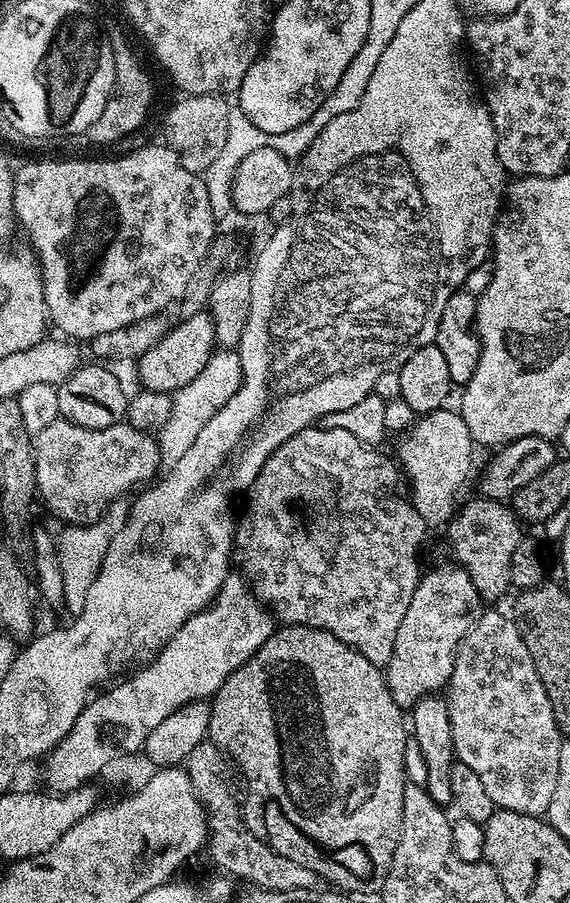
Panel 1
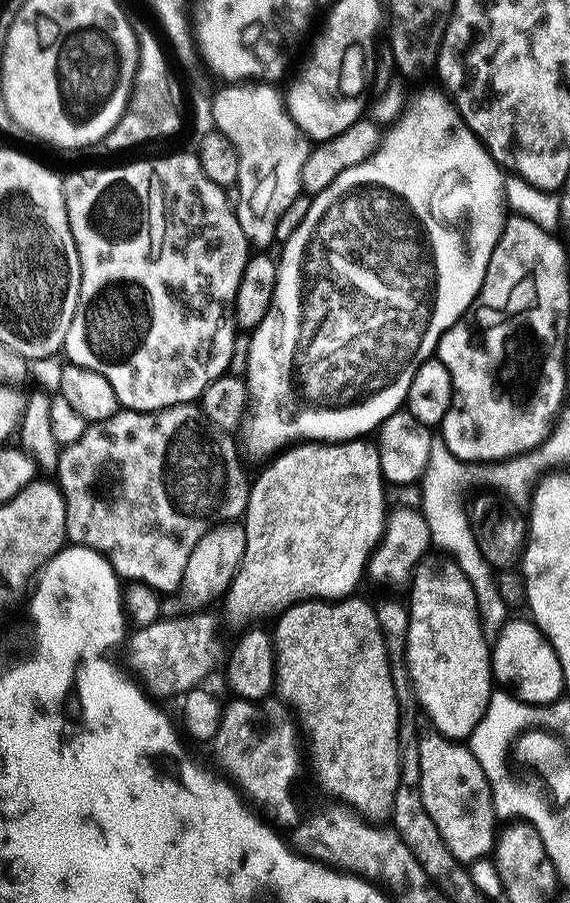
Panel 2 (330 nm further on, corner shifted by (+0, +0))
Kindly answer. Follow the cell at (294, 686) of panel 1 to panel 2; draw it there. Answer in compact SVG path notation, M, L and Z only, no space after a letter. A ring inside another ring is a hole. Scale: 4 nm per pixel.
M345 598L343 600L304 600L301 604L295 604L290 606L284 612L280 613L279 616L275 617L274 624L276 629L271 629L270 635L272 638L272 650L276 662L276 678L274 681L274 692L277 697L289 709L294 710L295 719L298 721L298 728L301 733L304 732L308 735L308 756L306 752L306 760L312 763L312 772L316 775L316 780L329 792L332 796L337 796L341 805L347 806L351 811L355 812L358 816L363 816L365 820L369 822L384 822L391 817L392 807L394 806L394 794L400 788L400 743L398 742L398 722L400 721L400 707L398 706L398 698L396 697L396 691L394 690L394 682L390 678L390 666L388 665L388 651L386 650L386 642L384 641L384 635L382 630L378 626L378 618L376 617L375 607L370 603L367 604L364 600L356 600L357 598Z

